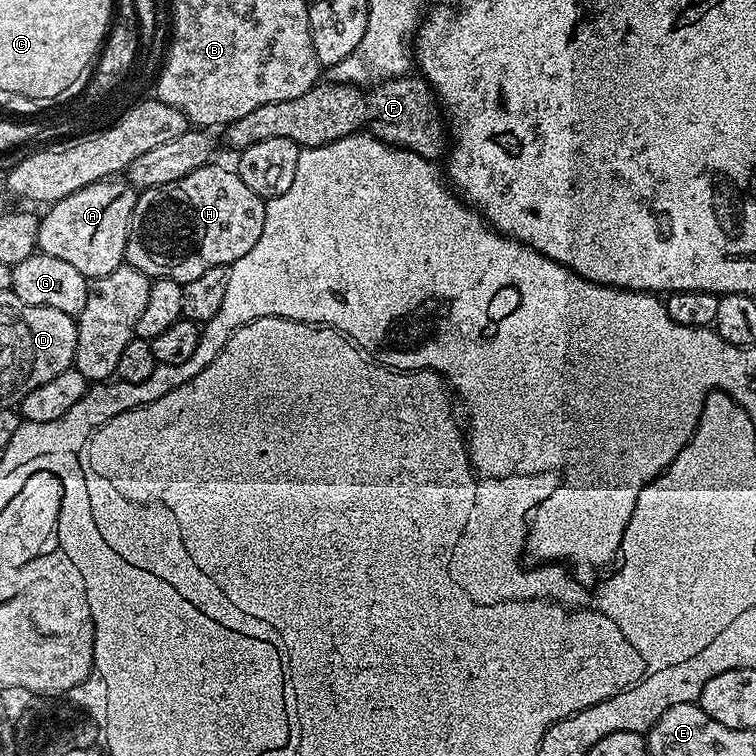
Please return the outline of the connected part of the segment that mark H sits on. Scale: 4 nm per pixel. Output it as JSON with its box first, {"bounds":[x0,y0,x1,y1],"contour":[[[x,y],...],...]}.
{"bounds":[125,162,266,285],"contour":[[[209,162],[184,178],[178,178],[178,182],[145,188],[137,195],[134,214],[130,218],[125,261],[149,278],[165,276],[182,285],[194,282],[194,278],[206,274],[206,270],[231,266],[254,247],[254,242],[262,238],[262,222],[266,222],[265,203],[265,197],[254,194],[235,170],[219,168],[216,162]]]}

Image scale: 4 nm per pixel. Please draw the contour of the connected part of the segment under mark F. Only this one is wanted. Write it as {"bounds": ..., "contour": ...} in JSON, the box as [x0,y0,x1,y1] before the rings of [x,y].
{"bounds":[222,74,446,162],"contour":[[[405,74],[399,78],[373,82],[367,86],[318,82],[310,90],[306,90],[306,94],[298,94],[298,98],[286,98],[286,102],[269,102],[267,106],[258,106],[258,110],[227,125],[222,135],[233,150],[239,150],[246,146],[254,146],[254,142],[262,142],[265,138],[290,138],[290,142],[300,145],[301,149],[317,148],[338,138],[360,133],[373,136],[376,140],[381,140],[383,144],[390,144],[394,148],[408,148],[411,152],[417,152],[422,158],[433,162],[439,161],[439,156],[441,155],[441,159],[446,152],[446,128],[442,123],[441,109],[434,99],[428,81],[416,74]]]}

